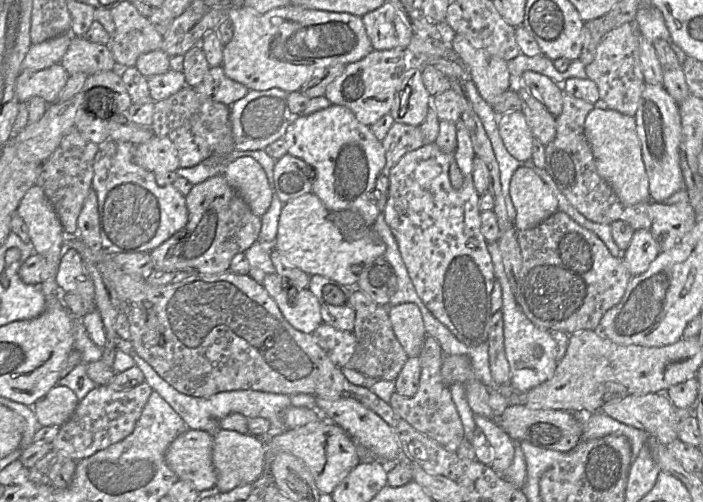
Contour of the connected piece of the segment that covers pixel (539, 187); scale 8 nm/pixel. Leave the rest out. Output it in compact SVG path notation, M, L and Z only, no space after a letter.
M519 167L510 181L510 197L516 210L516 231L531 229L558 211L549 187L530 168Z

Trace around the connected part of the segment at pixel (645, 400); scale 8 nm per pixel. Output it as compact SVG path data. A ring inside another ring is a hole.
M665 392L612 400L601 411L620 423L645 431L650 439L664 446L678 439L681 416Z

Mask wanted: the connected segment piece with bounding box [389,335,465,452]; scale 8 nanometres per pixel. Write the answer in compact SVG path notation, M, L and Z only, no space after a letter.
M426 336L418 355L421 366L420 381L417 392L412 397L404 397L396 391L391 395L389 405L402 419L413 428L450 451L455 451L465 439L463 425L452 400L450 386L441 376L442 350L438 341Z

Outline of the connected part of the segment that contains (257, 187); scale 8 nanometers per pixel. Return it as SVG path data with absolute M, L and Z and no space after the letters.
M240 157L225 167L223 176L251 211L262 217L272 201L272 190L263 167L252 157Z

